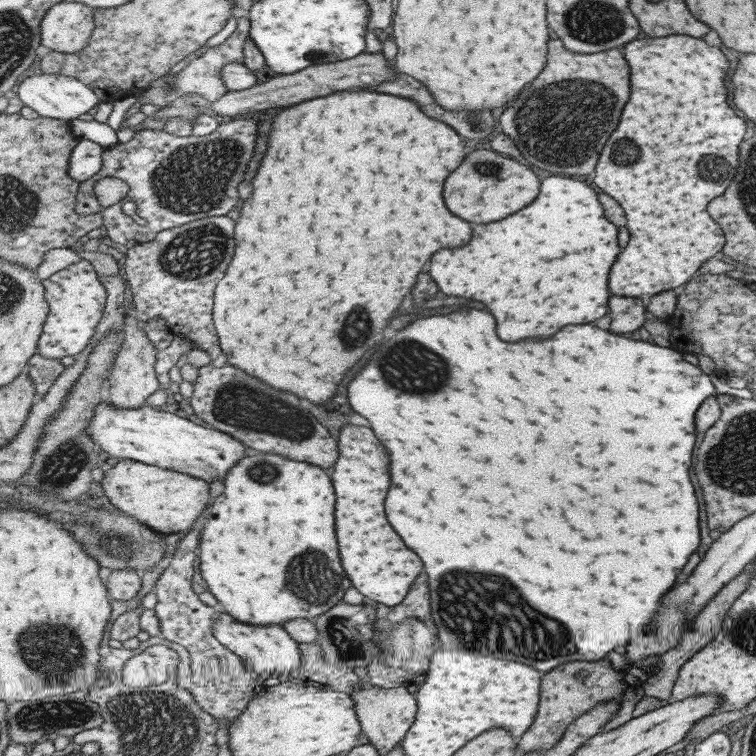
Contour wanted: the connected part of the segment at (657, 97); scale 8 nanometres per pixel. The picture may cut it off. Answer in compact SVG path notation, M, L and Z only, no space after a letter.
M673 34L629 42L623 54L631 62L631 102L623 110L619 130L603 146L603 158L599 158L599 166L594 166L591 183L617 200L627 218L629 242L619 266L615 266L615 274L611 274L611 294L641 298L665 290L679 292L697 268L724 246L721 227L709 218L705 204L731 184L739 162L737 146L745 136L747 124L729 108L725 90L729 62L719 48L691 36Z

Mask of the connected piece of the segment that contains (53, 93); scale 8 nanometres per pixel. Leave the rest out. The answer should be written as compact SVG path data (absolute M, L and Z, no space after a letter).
M47 74L32 75L21 81L18 86L18 96L20 100L29 108L33 109L39 116L61 119L64 121L74 121L87 114L91 108L95 108L101 98L95 94L93 87L71 75Z

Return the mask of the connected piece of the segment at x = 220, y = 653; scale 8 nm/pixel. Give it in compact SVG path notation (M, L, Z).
M199 527L191 528L181 542L177 542L175 558L156 584L155 606L161 620L162 637L183 646L191 660L191 680L187 682L191 695L215 719L233 725L247 710L251 700L262 690L263 680L257 673L245 668L239 655L234 654L217 637L213 624L221 616L220 606L207 606L193 590L195 550L199 548Z

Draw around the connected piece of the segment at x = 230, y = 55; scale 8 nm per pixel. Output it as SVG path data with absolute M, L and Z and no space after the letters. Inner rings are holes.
M249 18L237 20L236 29L223 43L207 49L204 54L191 60L183 70L177 73L177 85L168 95L169 101L175 101L184 94L189 94L189 92L203 95L207 100L213 102L225 96L227 87L225 87L223 75L221 75L223 74L223 68L226 68L227 64L233 64L233 62L245 63L246 54L244 49L247 40L249 40L249 28L251 28Z

